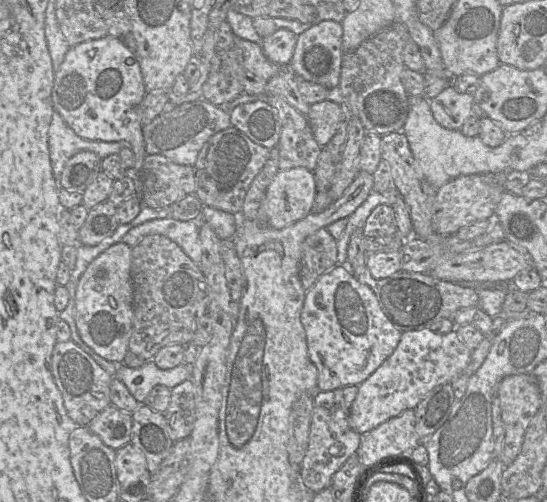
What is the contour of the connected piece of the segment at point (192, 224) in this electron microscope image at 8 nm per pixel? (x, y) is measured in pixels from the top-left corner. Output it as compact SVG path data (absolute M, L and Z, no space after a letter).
M172 218L152 219L130 229L123 236L122 242L133 247L147 235L163 235L177 243L188 257L200 267L202 260L199 239L200 221L181 221Z

